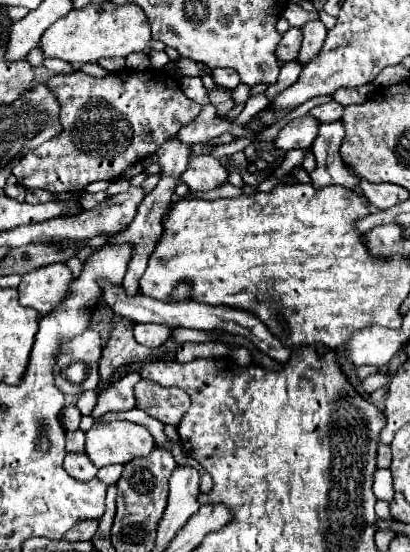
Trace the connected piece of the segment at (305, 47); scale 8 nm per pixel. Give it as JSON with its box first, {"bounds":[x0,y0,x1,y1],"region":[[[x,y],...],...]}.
{"bounds":[297,20,327,64],"region":[[[313,20],[313,22],[307,22],[301,30],[303,30],[303,44],[301,44],[301,54],[297,60],[303,64],[321,50],[323,40],[327,36],[327,28],[321,24],[321,20]]]}

